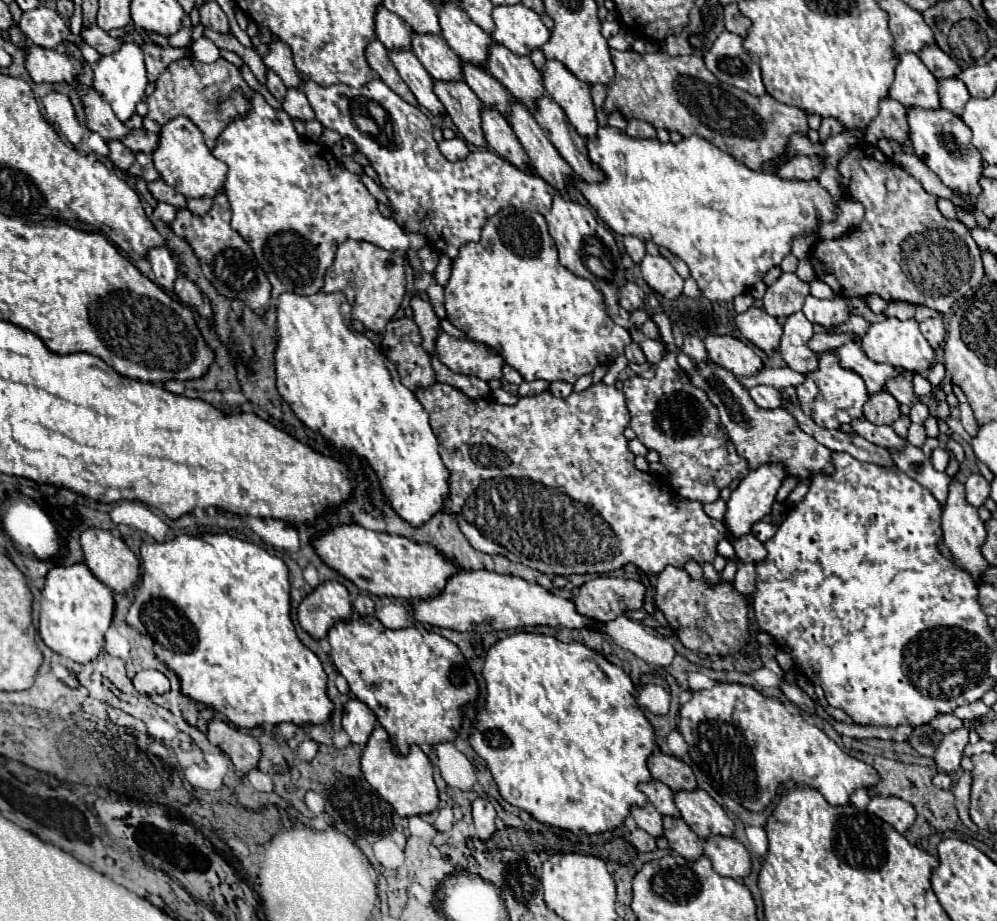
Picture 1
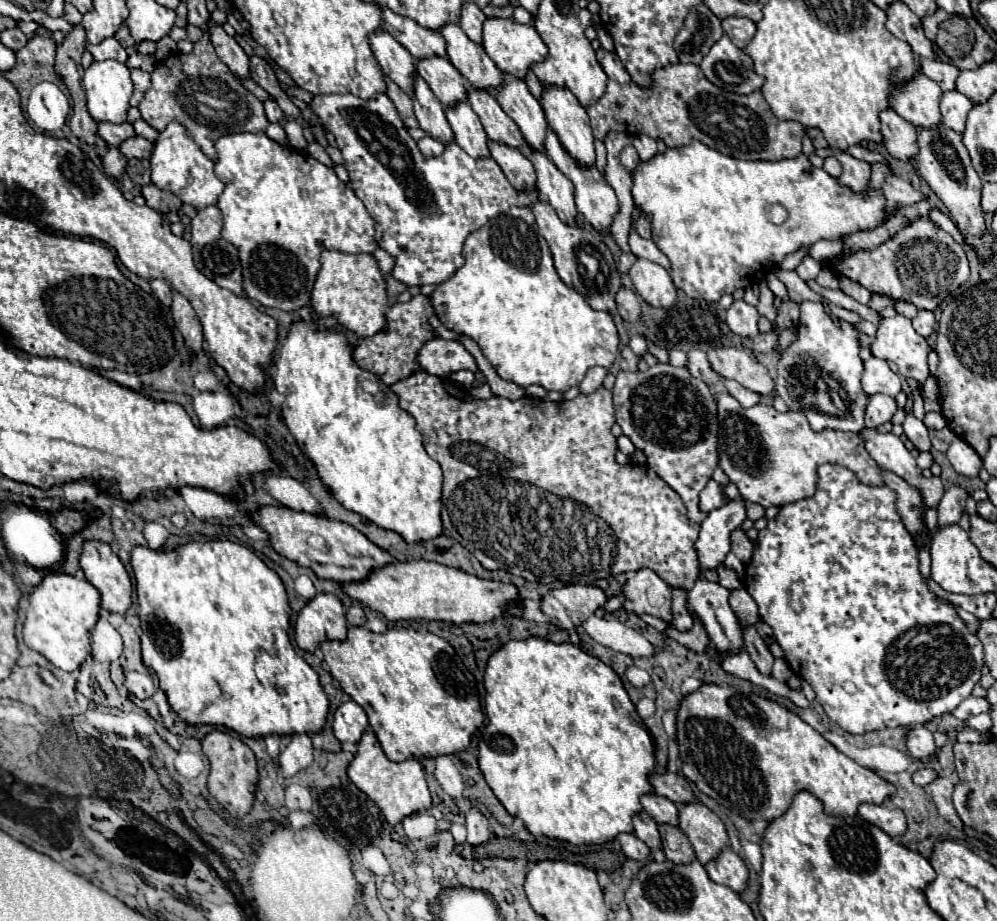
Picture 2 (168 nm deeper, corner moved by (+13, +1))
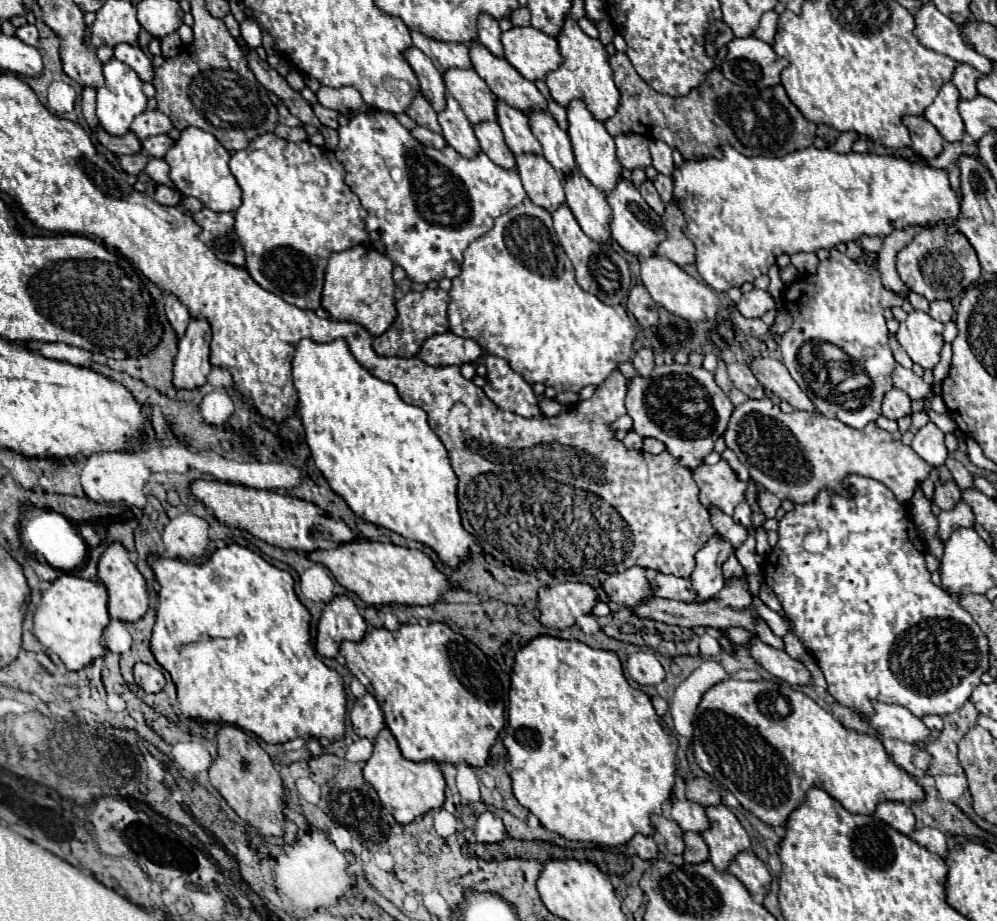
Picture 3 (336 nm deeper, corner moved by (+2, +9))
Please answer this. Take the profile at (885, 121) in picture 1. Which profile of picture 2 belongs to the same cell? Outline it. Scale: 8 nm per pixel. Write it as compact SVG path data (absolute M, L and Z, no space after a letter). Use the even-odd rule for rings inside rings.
M894 109L882 111L880 121L882 121L882 135L888 153L900 161L914 159L918 155L916 127L906 119L902 119L898 113L894 113Z

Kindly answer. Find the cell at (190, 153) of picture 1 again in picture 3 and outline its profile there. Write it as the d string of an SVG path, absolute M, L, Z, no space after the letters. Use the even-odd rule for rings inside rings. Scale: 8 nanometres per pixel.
M187 127L167 151L165 161L171 167L171 181L183 195L197 197L205 207L213 211L235 211L237 205L241 205L241 187L229 171L229 157L231 153L211 133L205 133L197 127Z

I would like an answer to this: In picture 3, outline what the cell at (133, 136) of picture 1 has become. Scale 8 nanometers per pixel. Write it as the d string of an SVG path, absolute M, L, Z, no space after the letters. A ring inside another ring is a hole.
M155 135L155 137L147 137L141 141L143 153L147 157L159 157L159 159L165 157L171 145L173 145L173 139L169 139L169 135Z

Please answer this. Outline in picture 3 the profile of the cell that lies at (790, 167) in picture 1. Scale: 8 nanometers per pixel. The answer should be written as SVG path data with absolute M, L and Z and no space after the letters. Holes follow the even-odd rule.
M945 143L945 145L943 145L943 151L941 151L935 159L919 159L919 163L921 163L921 165L929 165L929 167L937 167L937 169L949 169L949 165L951 165L961 153L977 155L977 147L975 147L975 145L963 145L963 143Z

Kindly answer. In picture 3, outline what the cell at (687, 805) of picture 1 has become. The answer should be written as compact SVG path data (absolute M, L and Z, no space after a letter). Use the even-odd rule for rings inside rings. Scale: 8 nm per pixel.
M725 805L707 807L705 813L711 827L705 829L701 835L709 845L709 861L715 865L717 871L725 871L729 861L737 853L749 851L747 831Z

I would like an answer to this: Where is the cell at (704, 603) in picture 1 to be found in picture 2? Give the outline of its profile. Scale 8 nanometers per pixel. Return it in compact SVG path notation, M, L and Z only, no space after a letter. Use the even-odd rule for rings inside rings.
M640 569L636 573L630 573L620 593L624 597L626 611L636 615L650 613L664 621L672 621L672 591L652 569Z

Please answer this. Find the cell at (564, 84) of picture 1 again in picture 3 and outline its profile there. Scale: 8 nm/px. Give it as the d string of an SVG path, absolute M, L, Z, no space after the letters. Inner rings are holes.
M573 99L567 105L567 123L569 123L569 137L573 143L575 163L577 163L579 171L593 185L597 185L597 189L601 189L603 193L609 193L609 189L613 189L613 185L617 183L617 179L621 175L621 165L617 161L617 155L615 155L613 137L607 133L605 125L593 117L593 113L587 109L583 99Z

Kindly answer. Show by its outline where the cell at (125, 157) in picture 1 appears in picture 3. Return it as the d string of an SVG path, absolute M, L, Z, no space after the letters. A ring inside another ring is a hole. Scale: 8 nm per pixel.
M131 153L131 155L119 157L119 161L121 161L123 171L127 171L129 175L137 175L137 173L141 173L145 169L149 157L143 155L143 153Z

